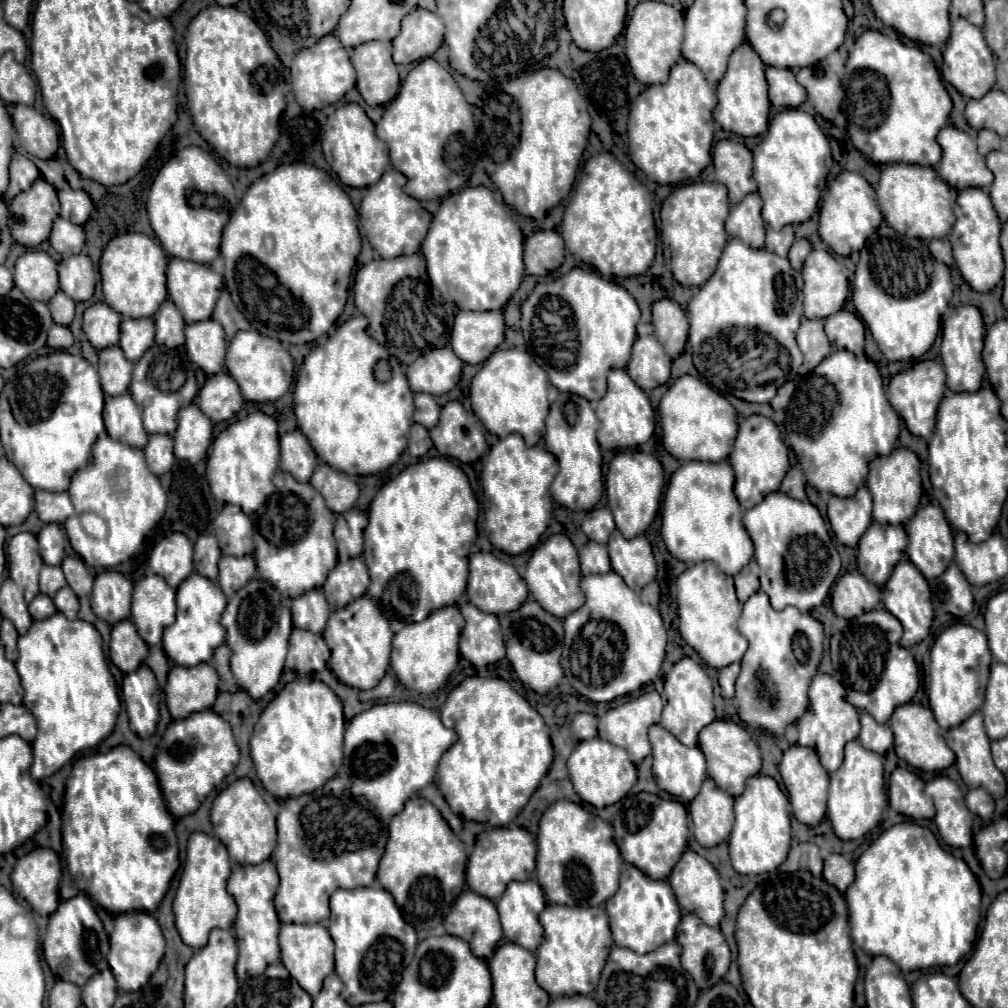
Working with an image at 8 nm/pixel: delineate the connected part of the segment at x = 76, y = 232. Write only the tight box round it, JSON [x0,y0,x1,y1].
[48,218,86,256]

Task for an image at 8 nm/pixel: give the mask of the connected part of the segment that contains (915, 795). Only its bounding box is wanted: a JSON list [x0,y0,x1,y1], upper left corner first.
[888,768,936,820]

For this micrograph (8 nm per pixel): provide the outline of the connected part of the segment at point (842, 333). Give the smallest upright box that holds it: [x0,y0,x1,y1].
[824,310,866,358]

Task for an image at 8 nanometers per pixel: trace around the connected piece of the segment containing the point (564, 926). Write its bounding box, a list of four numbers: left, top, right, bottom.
[536,904,612,996]

